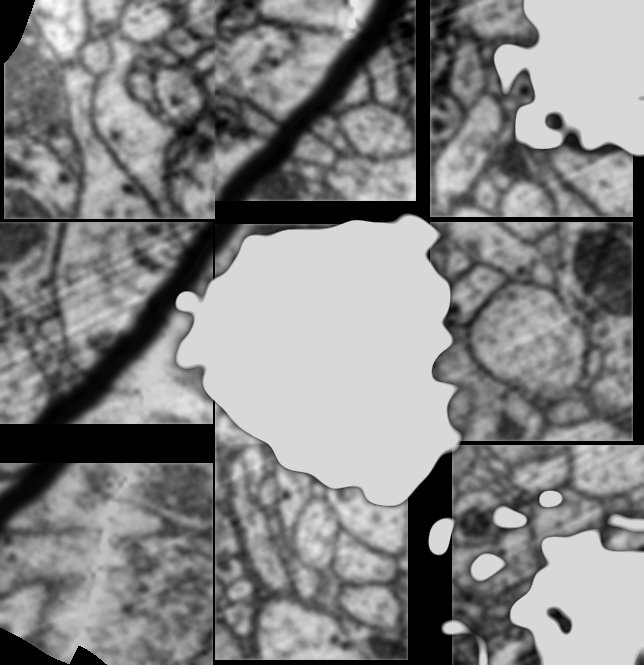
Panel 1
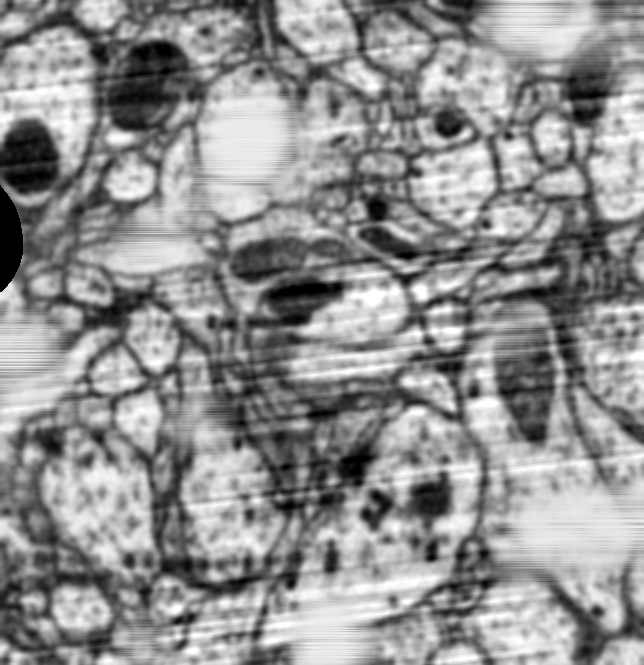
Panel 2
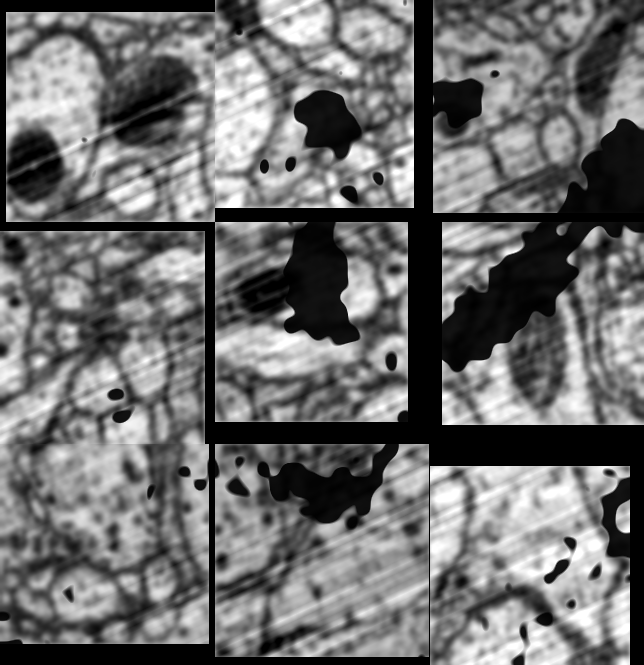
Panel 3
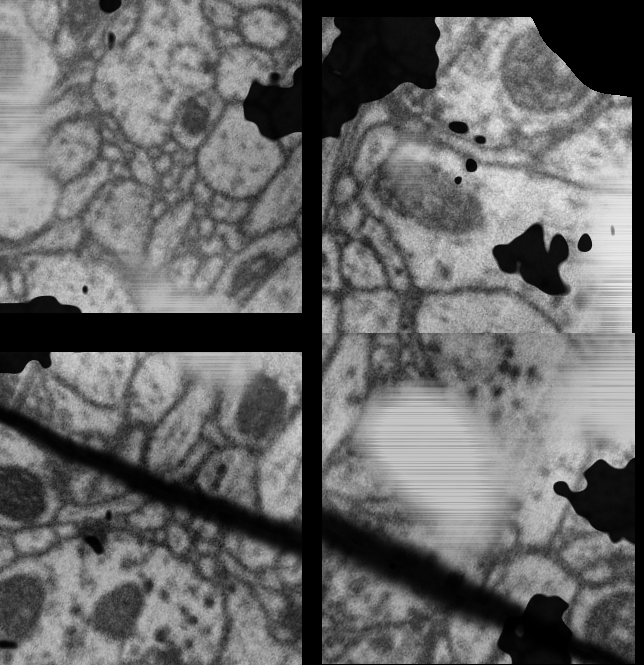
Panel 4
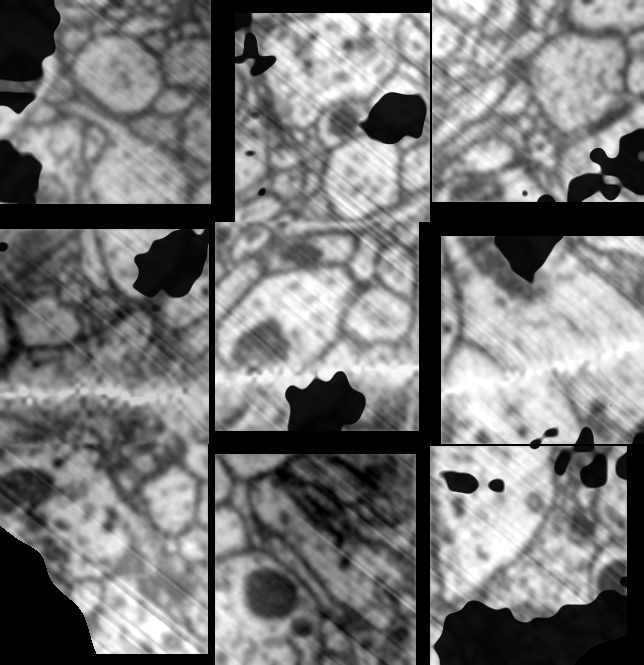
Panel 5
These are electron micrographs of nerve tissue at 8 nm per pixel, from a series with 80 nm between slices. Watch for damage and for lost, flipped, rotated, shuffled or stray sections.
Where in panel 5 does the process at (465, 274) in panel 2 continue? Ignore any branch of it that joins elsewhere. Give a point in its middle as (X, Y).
(362, 265)

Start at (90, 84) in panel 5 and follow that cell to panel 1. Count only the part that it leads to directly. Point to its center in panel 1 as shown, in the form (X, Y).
(612, 462)

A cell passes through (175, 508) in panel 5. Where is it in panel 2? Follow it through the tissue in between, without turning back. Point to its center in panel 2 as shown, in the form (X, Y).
(116, 373)

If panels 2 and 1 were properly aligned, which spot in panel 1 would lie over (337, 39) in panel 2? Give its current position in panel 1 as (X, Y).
(594, 466)

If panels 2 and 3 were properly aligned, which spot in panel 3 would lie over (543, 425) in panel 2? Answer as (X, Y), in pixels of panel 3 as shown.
(555, 406)

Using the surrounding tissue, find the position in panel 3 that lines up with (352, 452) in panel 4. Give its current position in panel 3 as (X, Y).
(252, 401)

